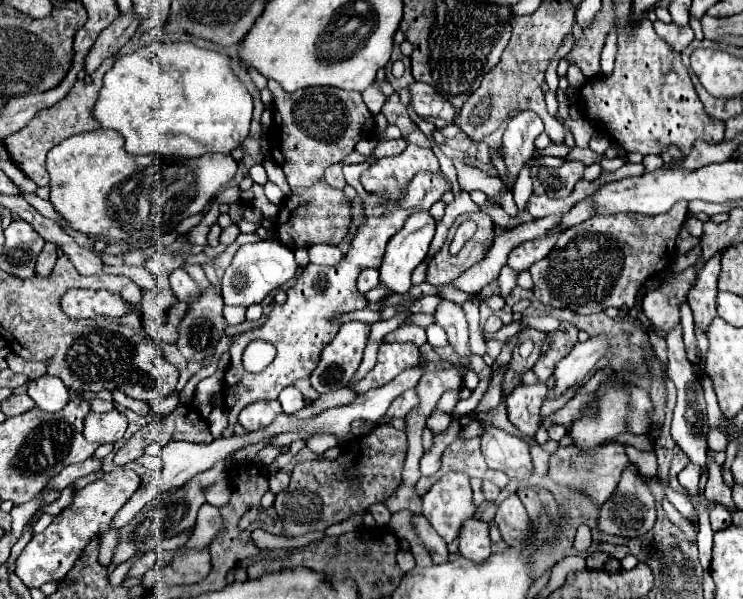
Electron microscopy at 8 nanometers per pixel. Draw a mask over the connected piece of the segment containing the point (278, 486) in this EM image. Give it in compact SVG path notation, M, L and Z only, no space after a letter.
M278 470L276 474L270 476L270 490L272 490L274 494L278 494L280 490L284 490L284 488L288 486L288 480L290 480L290 474L284 472L284 470Z

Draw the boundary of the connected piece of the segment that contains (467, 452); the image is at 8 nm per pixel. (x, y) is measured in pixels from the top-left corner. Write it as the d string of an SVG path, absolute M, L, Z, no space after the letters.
M472 438L472 440L456 440L452 442L446 450L444 450L444 456L442 456L442 468L432 476L422 476L418 480L418 486L416 486L416 492L420 496L424 496L430 486L446 472L466 472L468 476L472 478L484 478L484 480L490 480L494 482L498 488L504 488L508 486L508 476L506 474L500 474L500 472L494 472L486 466L484 462L484 456L480 452L480 440L478 438Z

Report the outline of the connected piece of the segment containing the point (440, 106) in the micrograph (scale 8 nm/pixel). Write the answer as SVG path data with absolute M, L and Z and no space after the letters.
M414 82L410 86L410 92L412 92L412 106L414 106L414 112L418 116L422 116L422 118L444 118L448 122L454 120L456 108L446 98L442 98L432 86Z

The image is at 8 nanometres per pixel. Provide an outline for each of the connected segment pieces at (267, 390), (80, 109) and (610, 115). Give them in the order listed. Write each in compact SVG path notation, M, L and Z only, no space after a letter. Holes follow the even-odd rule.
M369 156L362 163L344 166L344 180L356 189L357 196L362 200L364 206L364 222L356 230L356 236L352 238L354 244L350 244L348 254L336 264L336 266L316 266L308 264L302 268L300 276L296 282L286 290L286 302L284 304L274 304L272 312L268 314L268 320L258 326L256 330L248 330L242 334L236 334L232 344L230 344L230 366L224 374L224 384L222 384L222 400L224 406L228 408L228 428L222 432L220 438L230 438L234 436L234 424L244 406L250 402L256 402L260 398L264 400L276 400L278 394L286 388L292 386L300 378L310 378L314 368L320 362L322 350L334 340L338 334L338 326L334 326L336 318L346 312L362 310L366 306L366 298L356 290L356 278L362 268L380 268L380 258L384 256L386 242L406 224L406 220L422 210L430 210L434 202L442 198L446 190L452 188L450 180L446 176L438 174L428 174L420 172L416 178L408 184L406 196L400 204L382 204L380 198L374 194L366 194L360 182L361 174L366 171L374 161L373 156ZM252 340L268 340L270 344L276 346L276 358L272 364L268 364L262 372L250 374L242 366L242 352Z
M94 76L92 84L86 84L84 80L76 80L76 84L72 86L72 90L54 106L40 110L30 122L28 126L24 126L22 130L6 136L2 140L4 148L8 150L12 162L30 178L36 182L36 186L48 186L48 172L44 170L44 162L46 162L46 154L52 146L60 144L62 140L74 136L74 134L82 134L82 132L90 132L96 130L96 120L92 118L92 106L96 104L96 96L100 90L102 78Z
M644 18L640 22L640 26L634 26L630 30L619 28L617 36L618 56L616 56L614 72L606 80L596 78L596 80L590 80L582 88L580 102L578 102L582 114L586 118L590 118L592 122L596 120L596 128L604 130L610 138L618 140L626 152L638 152L642 156L646 156L646 154L660 156L670 146L680 148L680 152L684 156L688 156L696 140L704 140L708 144L722 142L726 124L722 120L716 120L706 114L706 110L694 90L690 74L688 74L686 66L682 64L680 54L654 32L652 22L648 18Z

